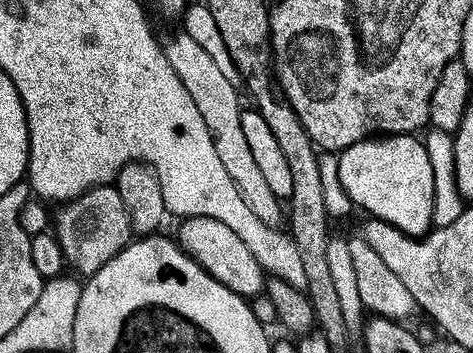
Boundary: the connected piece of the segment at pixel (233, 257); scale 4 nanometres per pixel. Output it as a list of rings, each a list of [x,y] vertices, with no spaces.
[[[187,216],[179,224],[182,225],[176,233],[178,246],[183,248],[209,276],[228,286],[228,290],[232,290],[237,296],[251,298],[250,296],[263,295],[267,277],[260,262],[229,226],[224,226],[224,222],[216,222],[216,218],[203,216]]]

